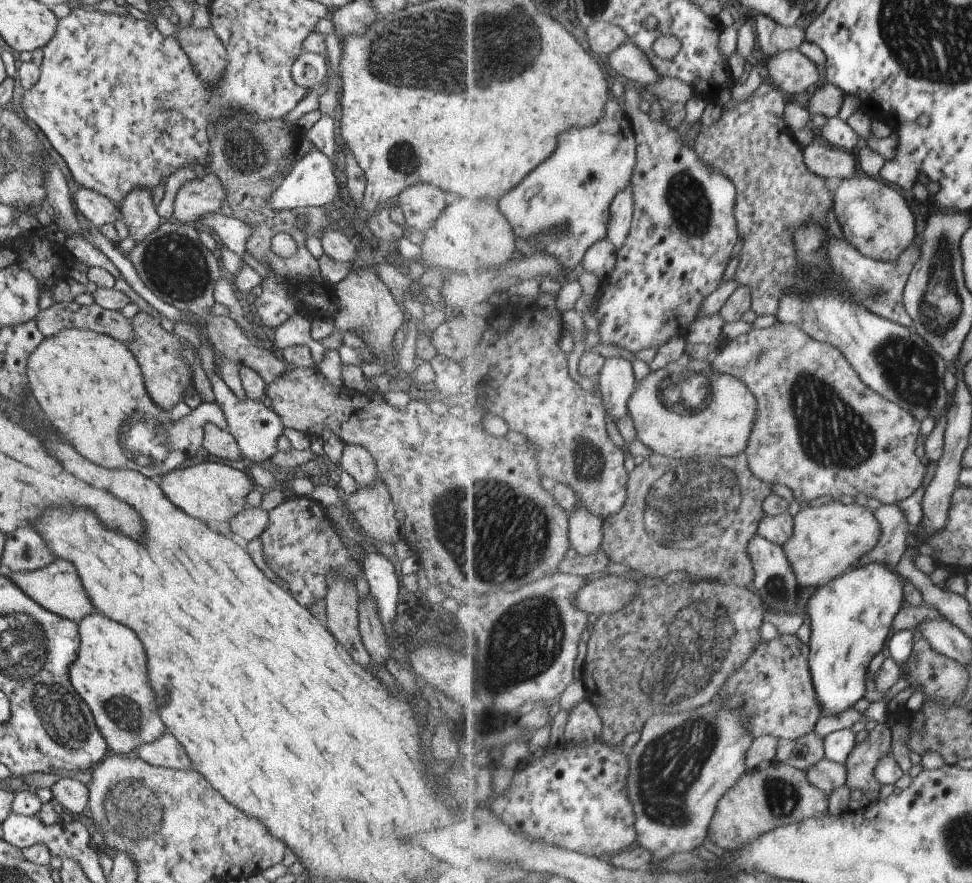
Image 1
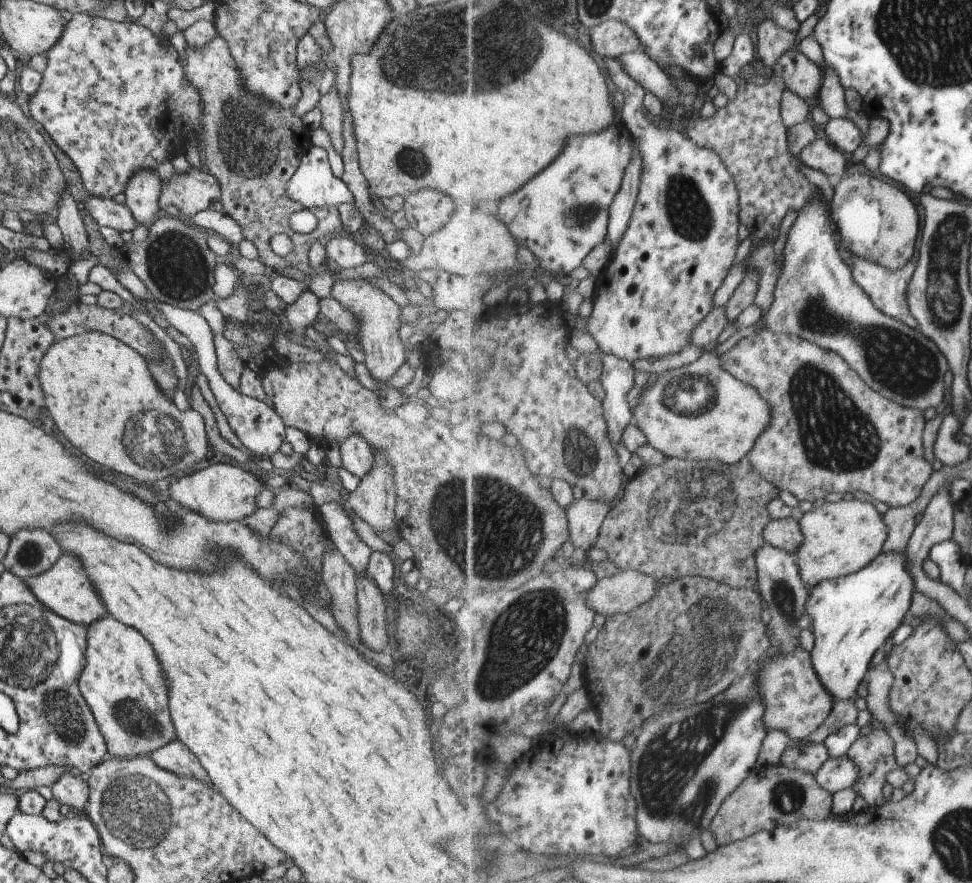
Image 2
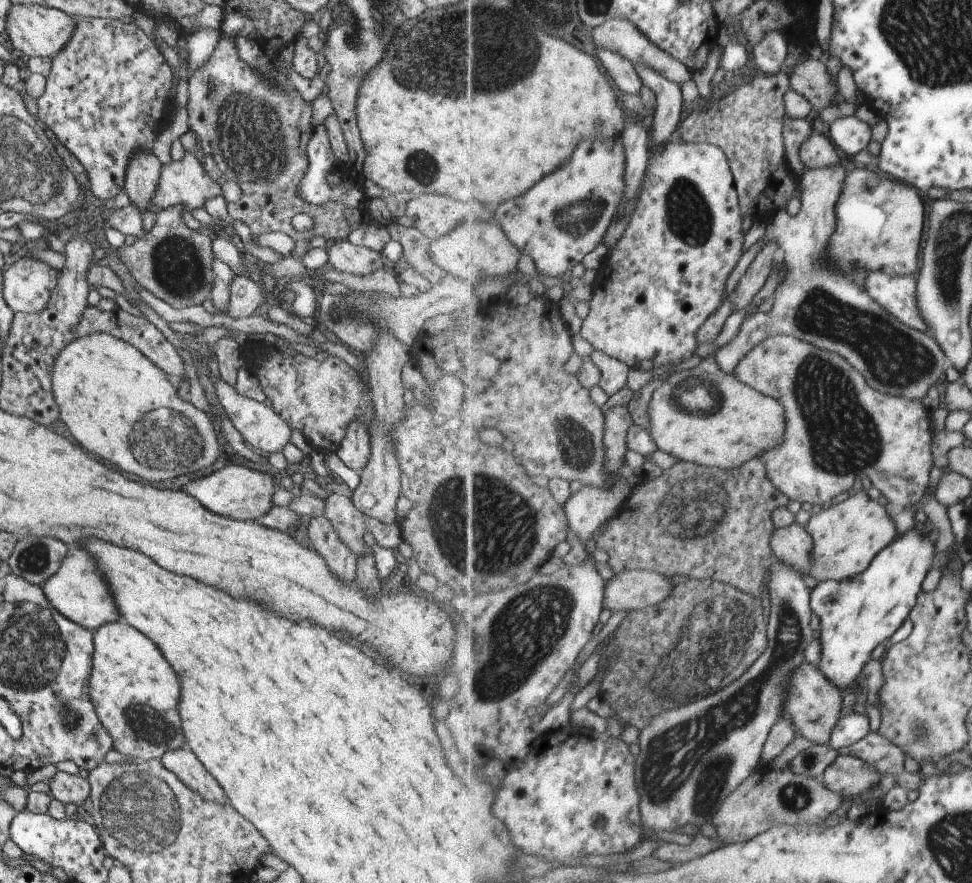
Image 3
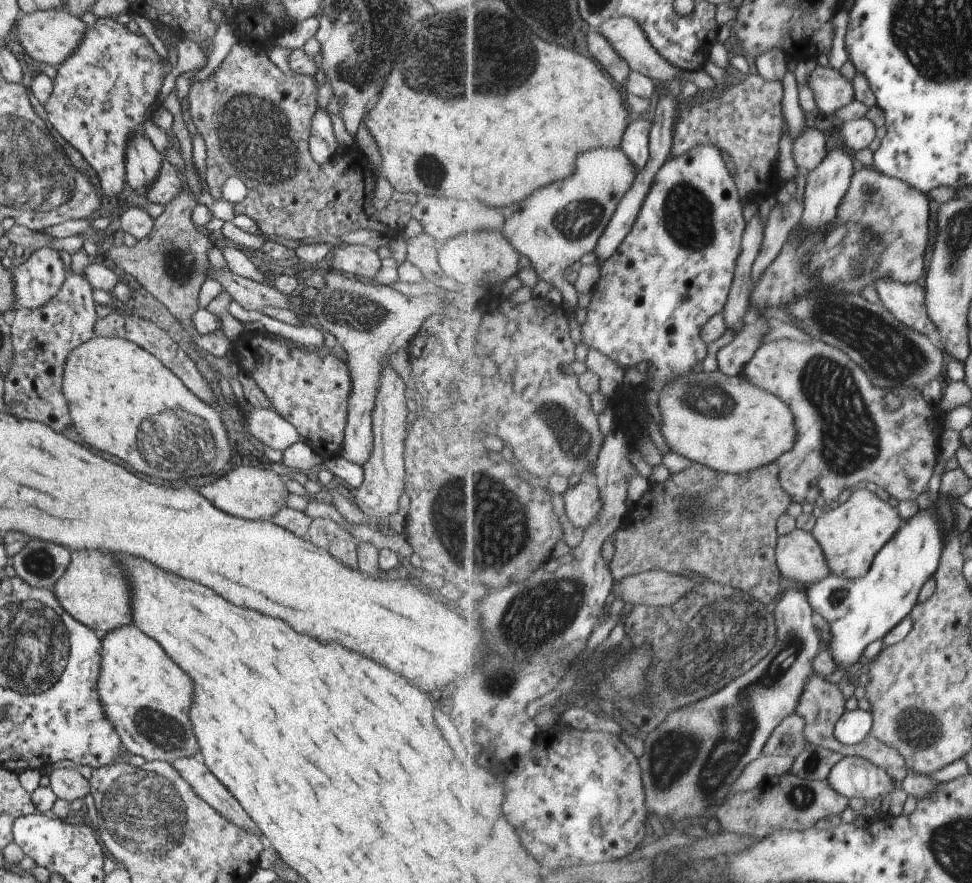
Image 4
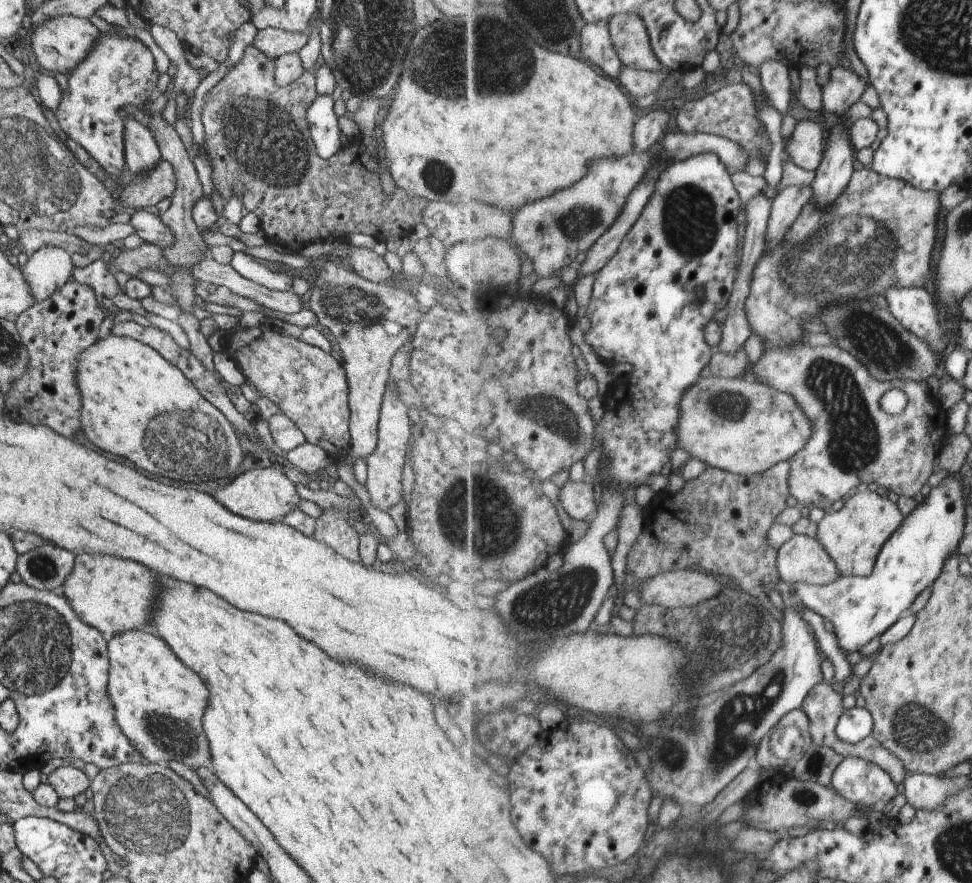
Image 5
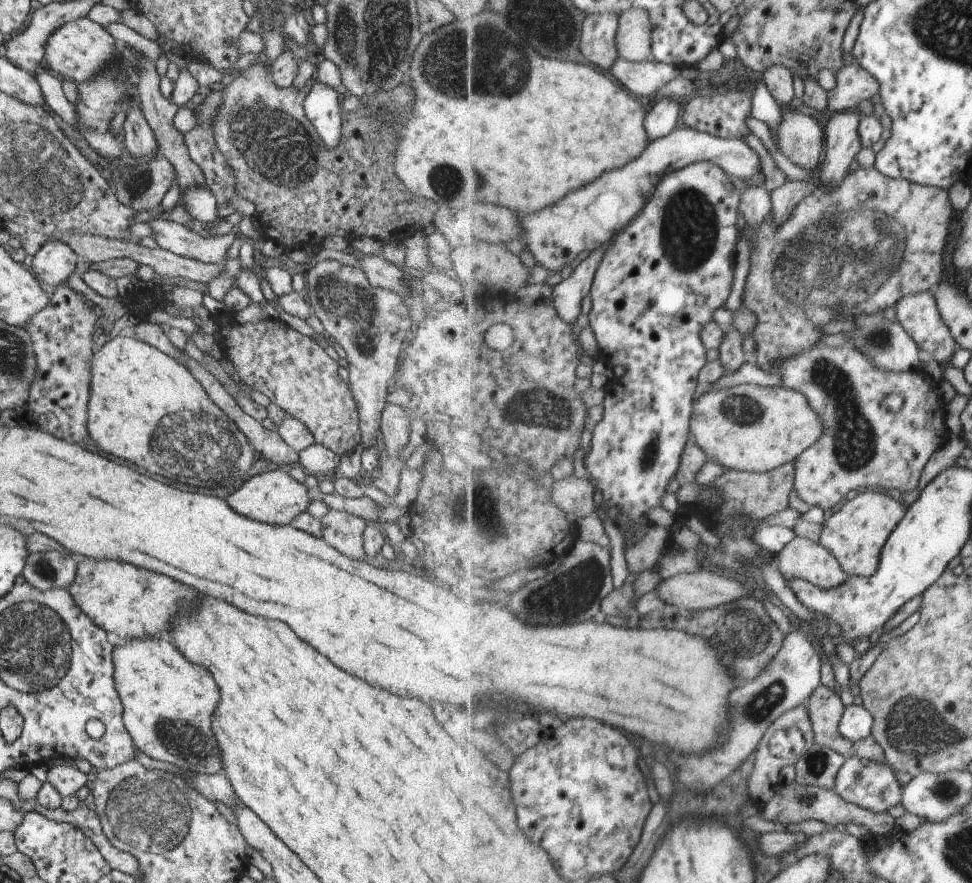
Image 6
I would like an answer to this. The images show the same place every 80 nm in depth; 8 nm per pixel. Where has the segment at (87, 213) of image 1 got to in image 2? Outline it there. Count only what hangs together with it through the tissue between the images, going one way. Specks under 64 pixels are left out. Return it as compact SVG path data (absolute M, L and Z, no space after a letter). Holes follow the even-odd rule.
M89 196L84 205L99 226L109 226L120 233L129 232L137 225L130 210L112 199Z

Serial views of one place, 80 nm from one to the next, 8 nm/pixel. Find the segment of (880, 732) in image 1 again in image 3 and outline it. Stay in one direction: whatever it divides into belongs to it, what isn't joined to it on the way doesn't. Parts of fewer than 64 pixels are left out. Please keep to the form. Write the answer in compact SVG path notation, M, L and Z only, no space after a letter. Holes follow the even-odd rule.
M871 731L863 740L838 751L841 755L862 758L882 775L892 774L897 778L905 773L904 750L879 732Z

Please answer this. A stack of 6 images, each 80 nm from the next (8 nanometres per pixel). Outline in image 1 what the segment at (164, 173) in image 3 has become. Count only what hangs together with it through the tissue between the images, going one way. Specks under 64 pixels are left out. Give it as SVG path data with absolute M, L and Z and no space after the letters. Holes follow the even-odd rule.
M213 173L195 177L178 188L172 202L172 218L179 223L198 226L205 213L219 211L221 201L225 198L226 192Z

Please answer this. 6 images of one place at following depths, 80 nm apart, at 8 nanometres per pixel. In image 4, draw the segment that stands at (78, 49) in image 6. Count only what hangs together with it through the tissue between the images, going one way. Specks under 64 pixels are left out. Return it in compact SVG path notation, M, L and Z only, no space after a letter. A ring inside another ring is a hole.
M45 9L29 14L19 13L15 26L17 40L29 56L29 61L34 64L49 64L53 68L60 65L77 48L88 29L78 17L59 9Z

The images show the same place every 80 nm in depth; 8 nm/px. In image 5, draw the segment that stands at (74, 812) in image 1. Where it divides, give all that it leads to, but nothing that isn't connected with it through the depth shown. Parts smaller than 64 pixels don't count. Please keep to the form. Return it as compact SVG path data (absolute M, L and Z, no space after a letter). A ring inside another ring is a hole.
M71 766L58 767L47 775L47 782L53 788L55 794L62 798L72 798L90 786L85 774Z

